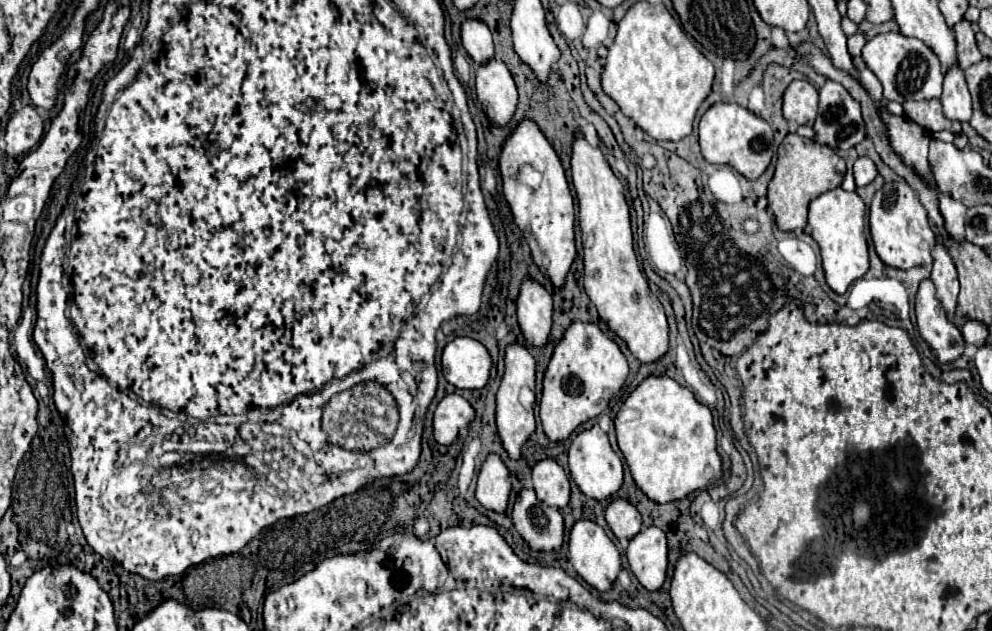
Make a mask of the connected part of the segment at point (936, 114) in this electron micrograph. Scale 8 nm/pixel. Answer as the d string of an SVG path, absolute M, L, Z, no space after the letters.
M929 99L929 101L905 101L903 103L905 115L915 121L921 127L933 127L931 131L937 133L941 131L939 127L961 127L959 121L949 121L943 111L939 99Z

